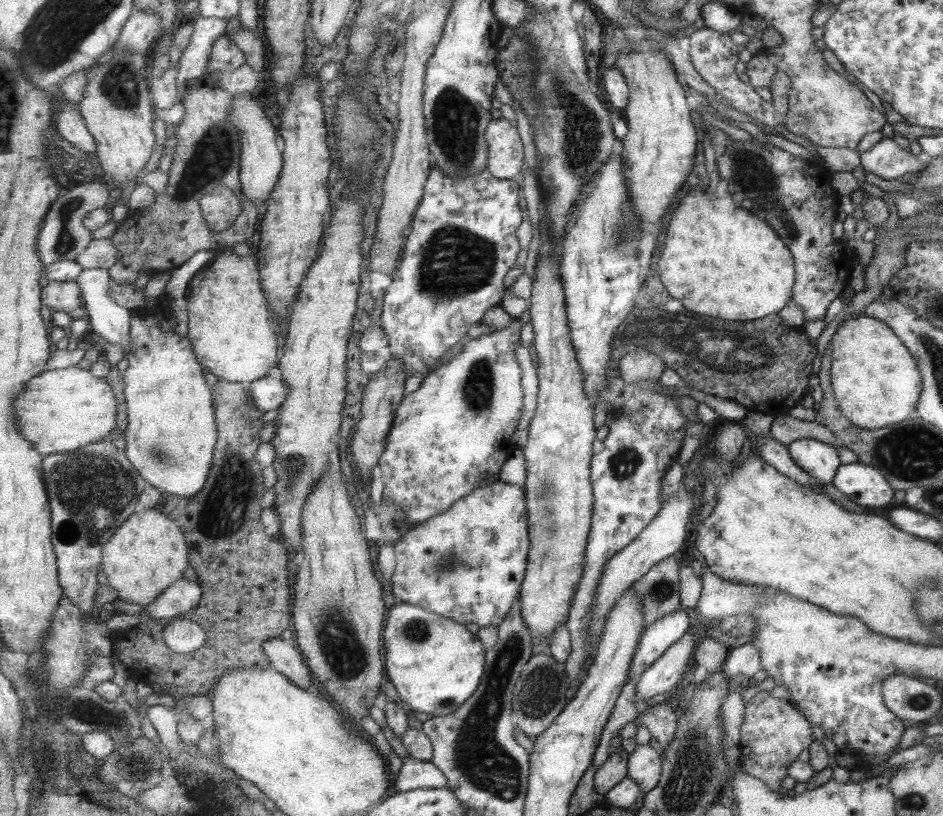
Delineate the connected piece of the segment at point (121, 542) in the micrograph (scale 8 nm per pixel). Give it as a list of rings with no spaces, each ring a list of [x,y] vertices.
[[[146,509],[133,513],[117,530],[113,538],[103,544],[103,562],[101,572],[109,576],[109,582],[121,592],[121,598],[141,607],[149,606],[157,596],[161,596],[171,584],[183,578],[183,572],[189,568],[189,548],[186,534],[180,524],[173,520],[165,511]]]

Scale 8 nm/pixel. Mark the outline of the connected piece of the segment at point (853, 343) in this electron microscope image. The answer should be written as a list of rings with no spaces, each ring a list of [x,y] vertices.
[[[862,314],[843,320],[837,326],[830,343],[833,347],[831,353],[832,391],[839,403],[840,413],[848,418],[851,424],[863,430],[875,430],[914,416],[922,391],[921,376],[904,343],[886,323]]]

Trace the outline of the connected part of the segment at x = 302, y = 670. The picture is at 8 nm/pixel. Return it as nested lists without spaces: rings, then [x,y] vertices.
[[[281,637],[272,639],[264,644],[270,666],[288,676],[297,686],[308,689],[313,678],[302,652],[294,642],[283,641]]]

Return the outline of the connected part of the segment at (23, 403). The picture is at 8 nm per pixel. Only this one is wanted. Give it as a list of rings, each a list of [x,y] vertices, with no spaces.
[[[70,366],[65,370],[47,370],[26,382],[25,392],[14,400],[16,427],[43,456],[53,453],[71,453],[81,447],[109,437],[111,430],[117,430],[117,398],[113,388],[104,377],[97,377],[90,369]]]

